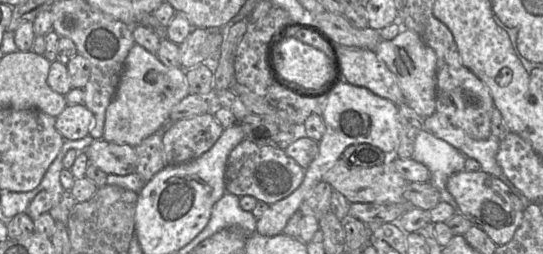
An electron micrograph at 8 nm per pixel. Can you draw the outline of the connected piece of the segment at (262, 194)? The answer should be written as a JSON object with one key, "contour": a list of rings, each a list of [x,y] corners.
{"contour":[[[244,139],[228,156],[224,175],[225,190],[238,197],[252,196],[271,205],[298,189],[304,179],[304,172],[283,150],[271,145],[259,146]]]}

